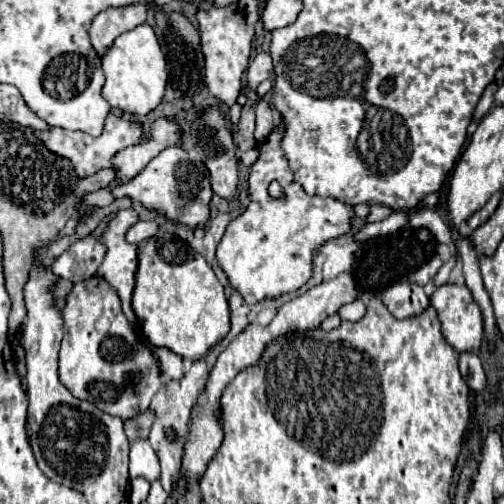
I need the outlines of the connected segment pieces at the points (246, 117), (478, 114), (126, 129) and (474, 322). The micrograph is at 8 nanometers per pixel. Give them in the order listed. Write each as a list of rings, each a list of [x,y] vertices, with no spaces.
[[[248,105],[242,107],[236,145],[238,145],[240,151],[248,151],[248,149],[256,147],[256,139],[254,139],[254,109],[248,107]]]
[[[490,83],[490,85],[484,89],[484,93],[482,93],[482,97],[480,97],[480,101],[478,101],[476,109],[474,109],[474,117],[472,117],[474,123],[480,121],[480,119],[490,111],[490,107],[492,107],[492,103],[494,103],[494,93],[496,93],[496,89],[498,89],[496,83]]]
[[[110,113],[106,117],[104,131],[100,137],[92,137],[88,133],[72,133],[68,129],[60,129],[60,127],[48,127],[46,131],[34,131],[34,133],[36,133],[36,137],[40,137],[40,141],[44,141],[44,147],[50,153],[56,153],[58,157],[68,159],[76,171],[76,177],[80,177],[80,179],[92,177],[100,169],[112,169],[114,167],[112,157],[128,145],[138,145],[142,141],[142,135],[144,135],[140,121],[136,121],[136,119],[126,121],[124,117],[118,117],[114,113]]]
[[[444,283],[430,297],[442,321],[442,335],[456,351],[478,351],[484,339],[482,313],[466,285]]]

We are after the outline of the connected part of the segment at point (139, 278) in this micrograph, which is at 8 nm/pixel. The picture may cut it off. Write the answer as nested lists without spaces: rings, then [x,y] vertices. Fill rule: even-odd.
[[[168,233],[148,239],[144,243],[144,247],[140,249],[132,309],[134,309],[134,313],[142,325],[146,339],[152,345],[170,349],[172,353],[176,353],[184,359],[190,359],[190,361],[204,359],[206,353],[214,345],[218,345],[230,331],[230,303],[226,299],[224,285],[216,277],[214,269],[188,243],[184,243],[178,237],[172,237]]]

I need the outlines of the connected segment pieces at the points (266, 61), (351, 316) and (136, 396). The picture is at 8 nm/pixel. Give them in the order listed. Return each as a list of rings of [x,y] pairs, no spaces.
[[[258,53],[250,67],[248,67],[248,73],[246,73],[246,87],[250,91],[254,91],[264,79],[270,79],[272,77],[272,59],[268,53]]]
[[[356,299],[354,303],[344,305],[344,307],[338,311],[338,315],[340,315],[344,321],[358,321],[360,317],[364,317],[364,313],[366,313],[366,305],[364,305],[362,299]]]
[[[100,275],[74,283],[66,295],[62,319],[64,339],[58,369],[62,385],[76,399],[90,401],[108,415],[132,419],[144,413],[160,389],[160,367],[124,317],[116,289]]]

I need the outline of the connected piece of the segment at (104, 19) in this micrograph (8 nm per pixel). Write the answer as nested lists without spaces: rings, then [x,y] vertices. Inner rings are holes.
[[[124,5],[124,7],[108,7],[106,11],[100,11],[92,25],[90,25],[90,41],[98,55],[104,55],[104,51],[112,45],[112,41],[124,33],[134,29],[136,25],[146,23],[146,5]]]

